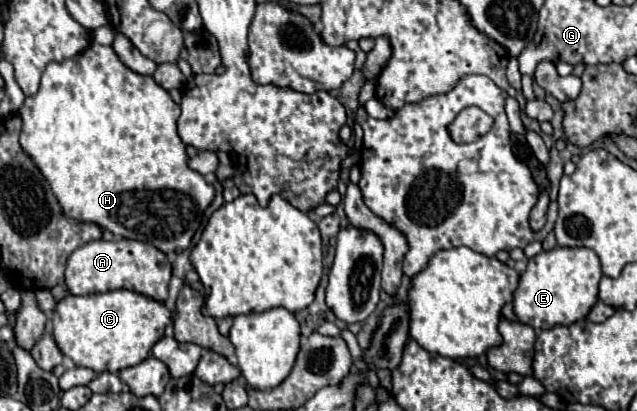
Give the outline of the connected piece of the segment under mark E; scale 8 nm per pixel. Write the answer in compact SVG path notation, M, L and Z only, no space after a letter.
M556 247L552 251L542 251L528 261L526 271L520 275L520 285L514 291L514 313L520 323L534 329L574 325L596 305L600 279L600 259L588 247Z

